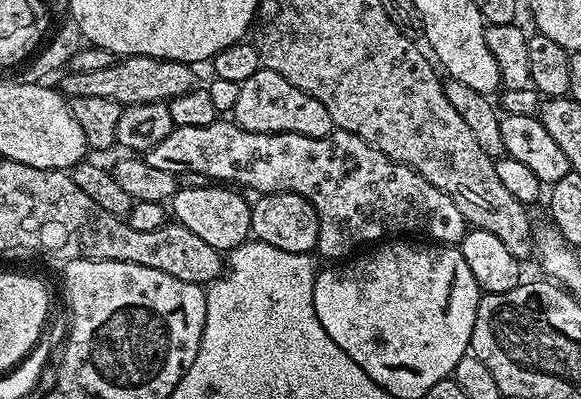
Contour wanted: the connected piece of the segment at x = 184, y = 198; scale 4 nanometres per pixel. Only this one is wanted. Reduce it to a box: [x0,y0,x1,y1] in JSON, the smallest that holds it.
[172,182,252,254]

